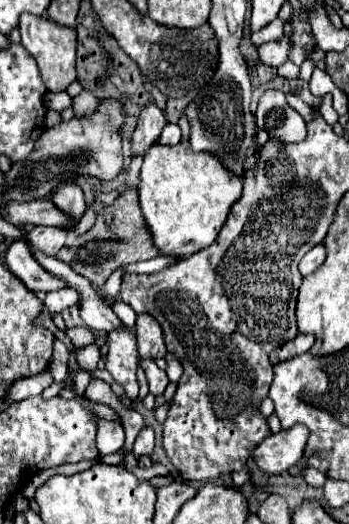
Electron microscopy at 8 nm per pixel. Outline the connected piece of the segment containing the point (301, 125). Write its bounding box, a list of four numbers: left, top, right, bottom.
[256,89,306,143]

